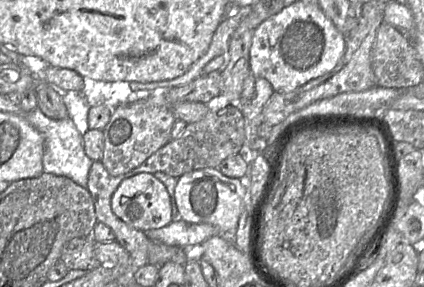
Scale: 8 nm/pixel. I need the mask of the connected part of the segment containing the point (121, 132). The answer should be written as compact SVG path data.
M221 72L201 75L192 82L171 88L157 88L147 98L112 109L109 122L102 130L104 150L101 163L111 176L123 175L140 166L154 152L171 140L171 130L176 121L172 107L181 102L209 103L221 92Z

